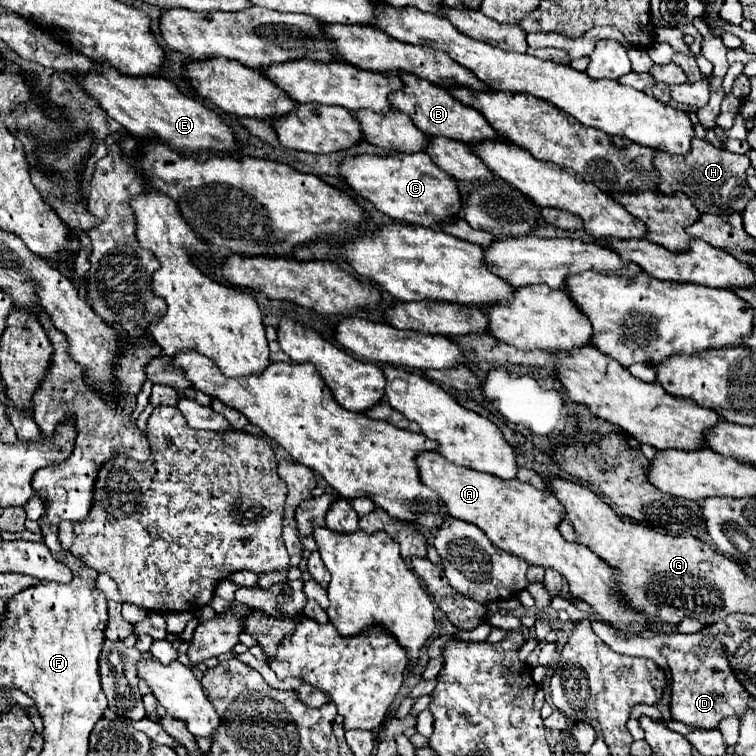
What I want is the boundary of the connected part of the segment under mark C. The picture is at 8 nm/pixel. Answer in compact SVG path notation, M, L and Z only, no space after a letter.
M425 152L347 156L341 160L339 176L357 196L369 200L379 212L407 224L433 226L447 216L457 216L461 210L461 194L457 190L457 182L439 170Z

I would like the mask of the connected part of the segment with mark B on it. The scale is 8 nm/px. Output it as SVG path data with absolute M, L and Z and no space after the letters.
M399 76L399 78L403 80L403 92L395 92L395 96L391 96L391 104L395 110L405 112L423 134L447 136L463 144L499 138L499 134L491 128L491 124L483 118L481 112L457 102L445 88L435 88L435 84L427 84L427 80L415 80L415 76Z

